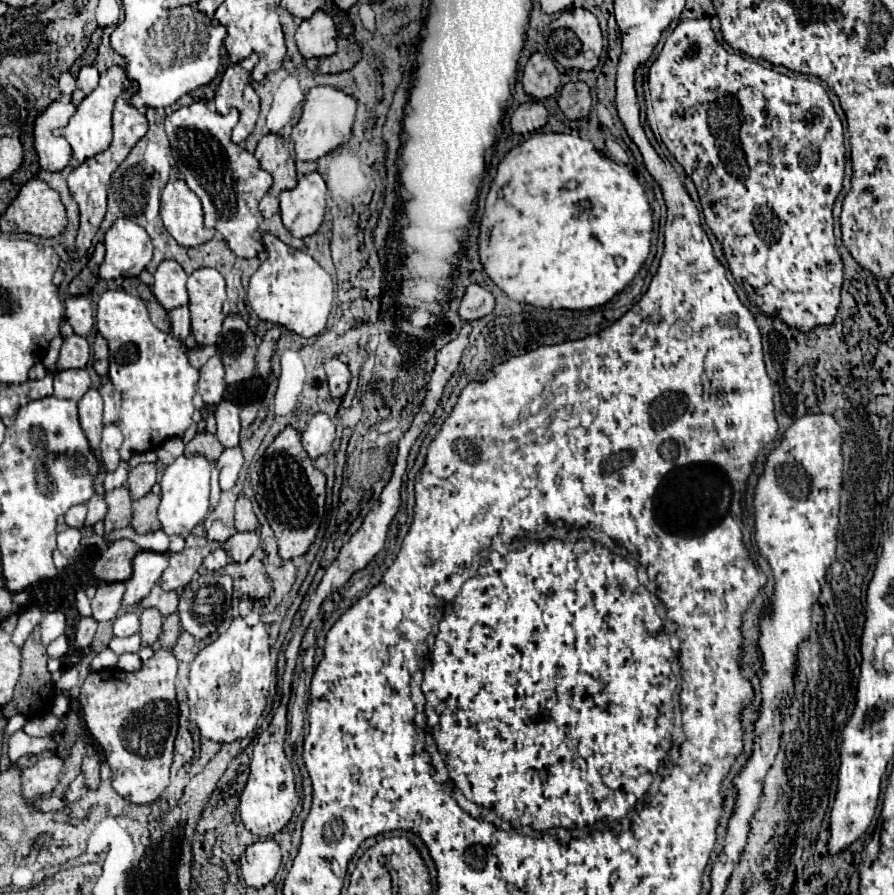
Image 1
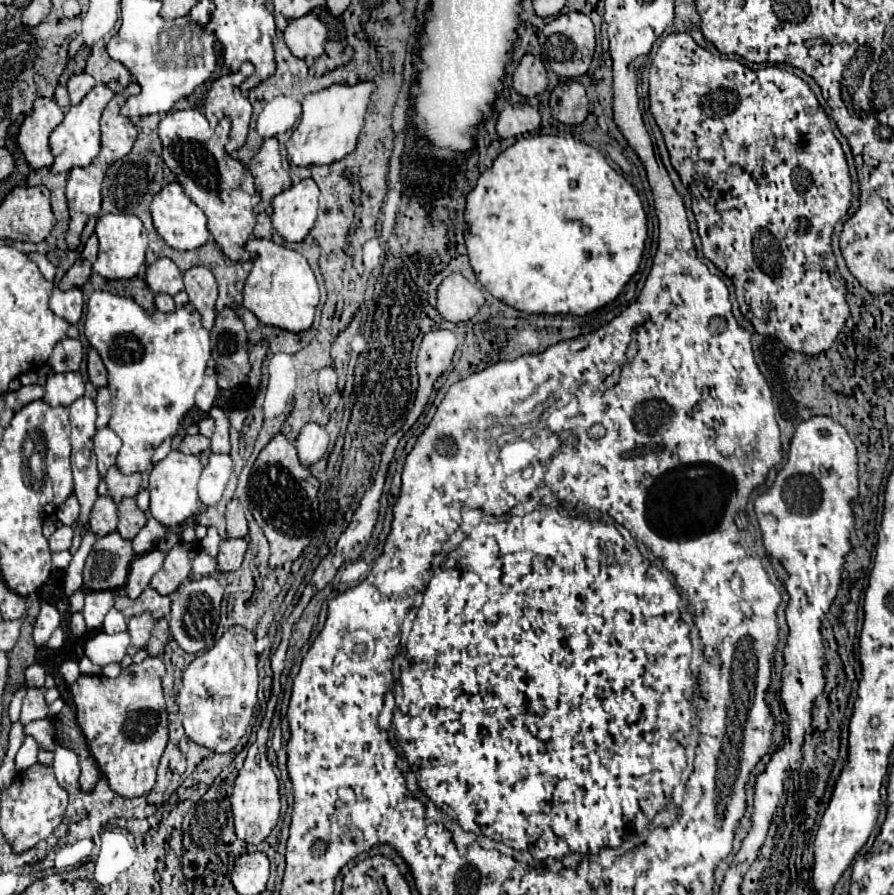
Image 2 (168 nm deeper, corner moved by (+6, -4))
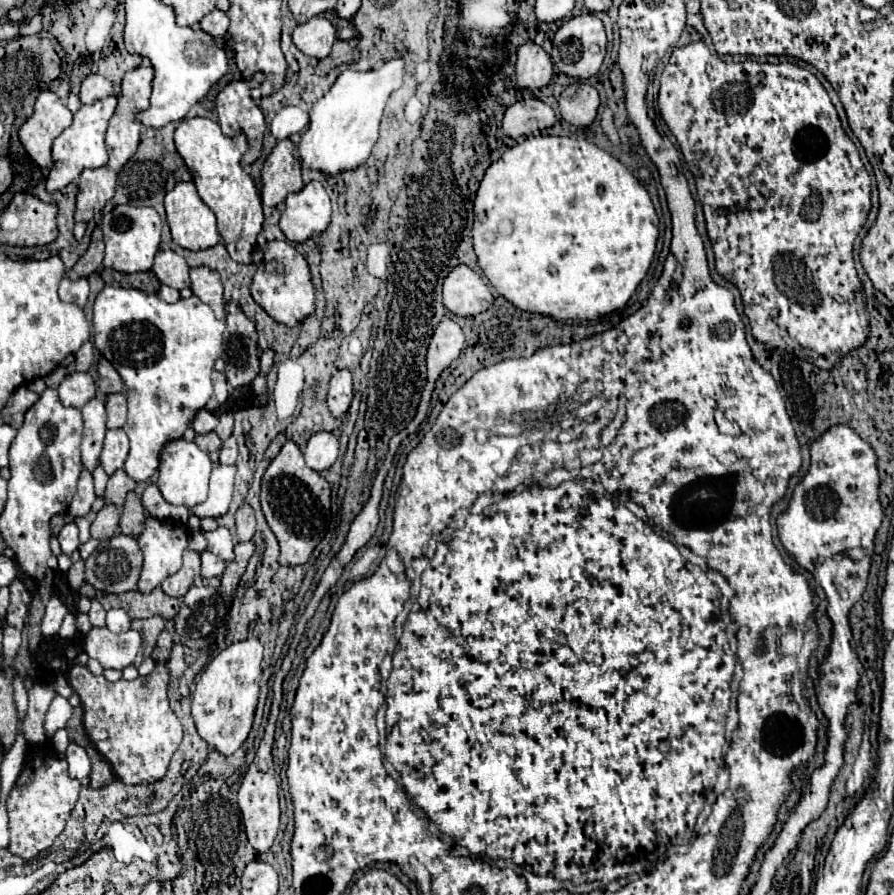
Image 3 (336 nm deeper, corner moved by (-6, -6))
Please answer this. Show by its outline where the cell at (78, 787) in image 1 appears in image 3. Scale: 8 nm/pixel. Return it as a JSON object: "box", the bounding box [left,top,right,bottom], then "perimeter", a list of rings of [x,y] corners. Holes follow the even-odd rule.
{"box":[67,742,91,780],"perimeter":[[[73,742],[69,744],[69,748],[67,748],[67,762],[69,762],[69,776],[71,778],[83,780],[83,778],[89,776],[91,762],[89,762],[87,752],[79,744],[73,744]]]}

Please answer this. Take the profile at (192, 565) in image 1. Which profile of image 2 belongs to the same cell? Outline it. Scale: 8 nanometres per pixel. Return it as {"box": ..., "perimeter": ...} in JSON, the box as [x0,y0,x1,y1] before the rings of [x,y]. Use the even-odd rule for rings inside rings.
{"box":[151,542,199,594],"perimeter":[[[177,542],[165,558],[163,568],[151,578],[151,586],[159,594],[171,594],[183,580],[191,576],[191,562],[199,554],[197,542]]]}

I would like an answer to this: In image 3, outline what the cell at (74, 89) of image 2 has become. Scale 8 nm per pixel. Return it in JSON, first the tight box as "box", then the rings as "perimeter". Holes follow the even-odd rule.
{"box":[81,74,113,104],"perimeter":[[[91,74],[83,80],[81,84],[81,102],[83,104],[93,104],[95,100],[101,100],[101,98],[107,98],[113,94],[113,86],[107,78],[99,76],[99,74]]]}

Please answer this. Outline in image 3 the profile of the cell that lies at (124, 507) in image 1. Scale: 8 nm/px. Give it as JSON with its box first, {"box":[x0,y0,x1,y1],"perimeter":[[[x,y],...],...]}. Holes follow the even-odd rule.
{"box":[91,504,121,540],"perimeter":[[[105,504],[97,512],[97,516],[95,516],[93,524],[91,524],[91,536],[97,538],[97,540],[113,538],[117,534],[117,530],[119,530],[119,518],[121,518],[121,510],[117,506],[113,506],[113,504]]]}

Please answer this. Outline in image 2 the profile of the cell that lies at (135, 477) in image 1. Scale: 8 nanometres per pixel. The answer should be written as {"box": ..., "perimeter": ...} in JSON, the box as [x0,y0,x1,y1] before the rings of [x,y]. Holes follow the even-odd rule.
{"box":[105,466,141,504],"perimeter":[[[115,466],[109,468],[109,472],[105,474],[105,484],[109,488],[109,496],[113,498],[115,504],[119,504],[125,496],[135,496],[141,488],[141,474],[121,474]]]}

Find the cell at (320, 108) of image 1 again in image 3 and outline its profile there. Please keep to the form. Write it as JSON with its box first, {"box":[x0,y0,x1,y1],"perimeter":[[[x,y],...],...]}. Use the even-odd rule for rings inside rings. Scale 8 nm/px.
{"box":[299,60,403,174],"perimeter":[[[403,60],[383,62],[379,70],[355,72],[343,70],[331,90],[313,104],[309,116],[309,128],[301,136],[299,156],[303,166],[321,170],[325,174],[339,174],[361,166],[379,138],[379,122],[383,116],[385,102],[393,90],[401,86]]]}

